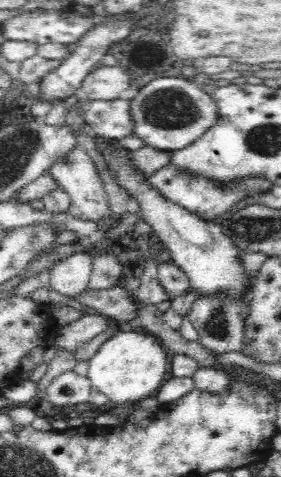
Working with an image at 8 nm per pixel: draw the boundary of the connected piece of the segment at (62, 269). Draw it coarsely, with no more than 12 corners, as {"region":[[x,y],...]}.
{"region":[[76,252],[50,268],[50,289],[75,298],[87,285],[93,257]]}

